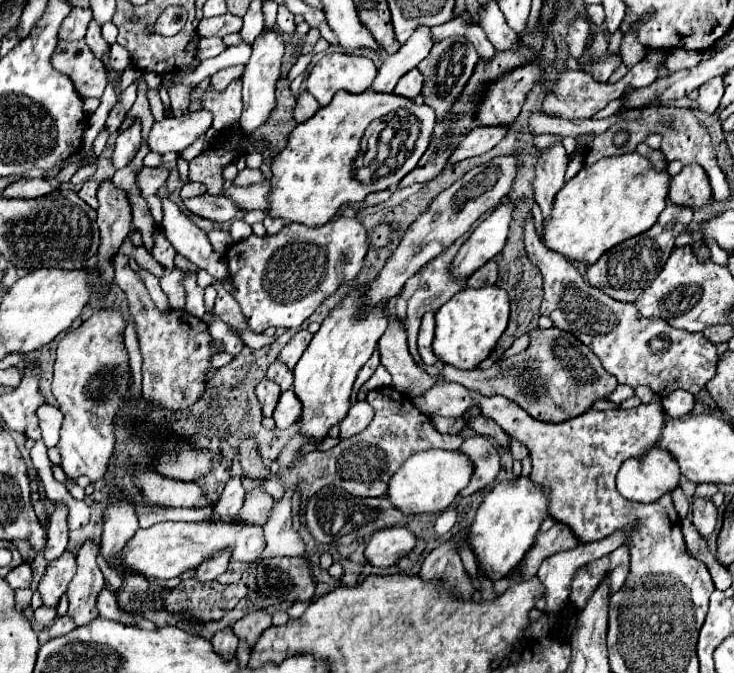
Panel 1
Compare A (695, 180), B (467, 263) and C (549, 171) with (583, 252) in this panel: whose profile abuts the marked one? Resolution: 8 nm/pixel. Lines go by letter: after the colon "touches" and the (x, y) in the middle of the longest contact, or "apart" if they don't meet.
A: touches (668, 188)
B: apart
C: touches (553, 203)

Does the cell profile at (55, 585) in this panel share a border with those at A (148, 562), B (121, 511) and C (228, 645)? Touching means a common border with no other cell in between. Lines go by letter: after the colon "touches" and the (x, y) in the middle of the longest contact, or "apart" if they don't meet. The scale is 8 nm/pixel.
A: apart
B: apart
C: apart

